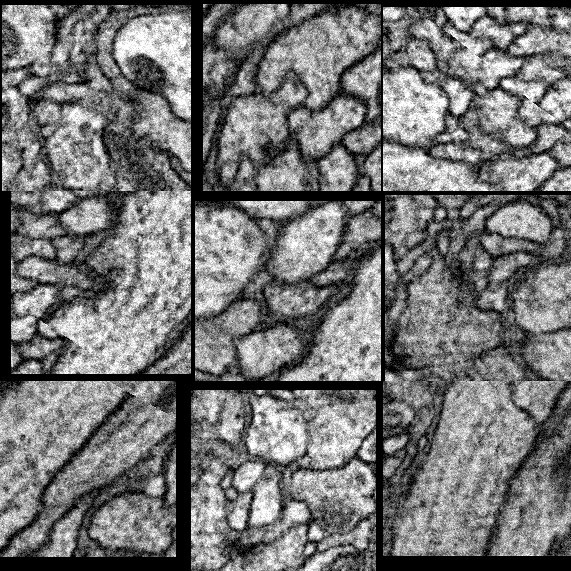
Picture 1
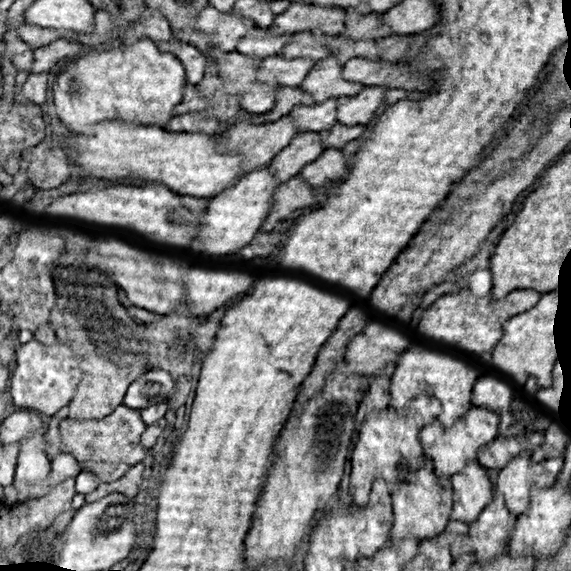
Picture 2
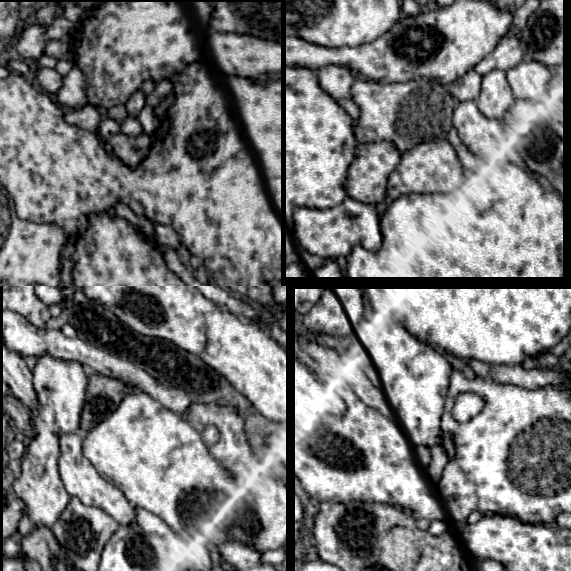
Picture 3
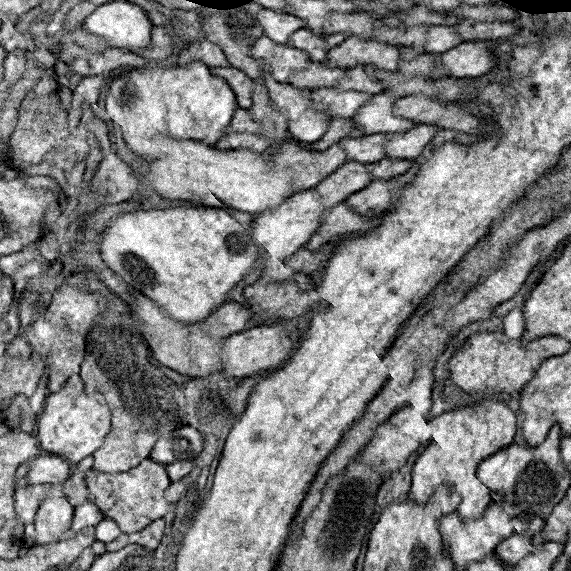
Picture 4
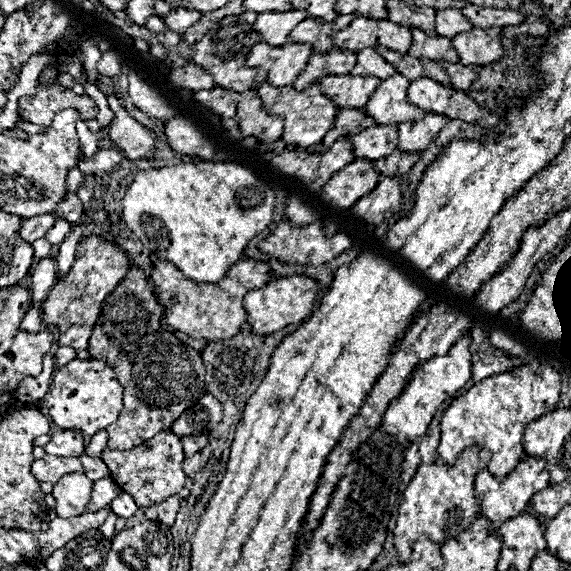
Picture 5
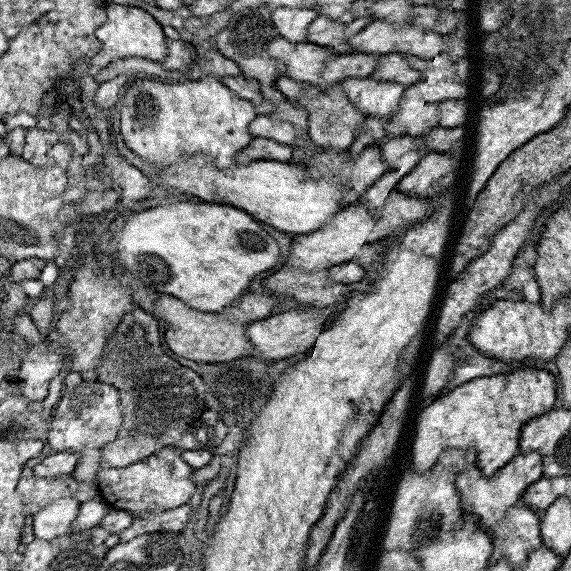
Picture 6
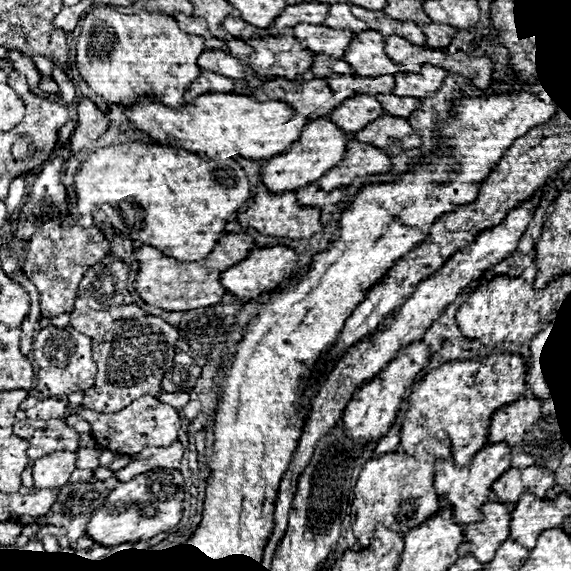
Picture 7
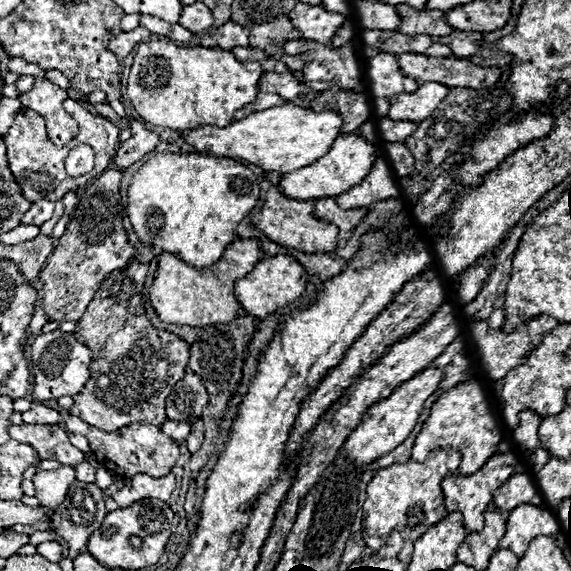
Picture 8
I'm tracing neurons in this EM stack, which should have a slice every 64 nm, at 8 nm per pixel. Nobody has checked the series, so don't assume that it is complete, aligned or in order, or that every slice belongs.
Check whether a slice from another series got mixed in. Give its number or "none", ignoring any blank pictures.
3

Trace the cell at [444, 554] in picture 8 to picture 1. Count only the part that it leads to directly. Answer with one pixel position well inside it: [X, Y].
[288, 183]

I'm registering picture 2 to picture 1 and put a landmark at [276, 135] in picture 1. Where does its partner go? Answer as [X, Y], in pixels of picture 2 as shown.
[409, 450]

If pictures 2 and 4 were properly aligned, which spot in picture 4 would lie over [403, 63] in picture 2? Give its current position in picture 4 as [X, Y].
[452, 106]

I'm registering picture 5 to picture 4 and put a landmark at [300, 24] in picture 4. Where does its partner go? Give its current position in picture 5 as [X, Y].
[299, 18]

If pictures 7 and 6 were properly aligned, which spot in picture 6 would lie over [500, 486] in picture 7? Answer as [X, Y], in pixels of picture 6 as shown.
[531, 496]

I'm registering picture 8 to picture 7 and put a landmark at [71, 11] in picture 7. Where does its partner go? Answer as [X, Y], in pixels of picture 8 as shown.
[123, 41]

